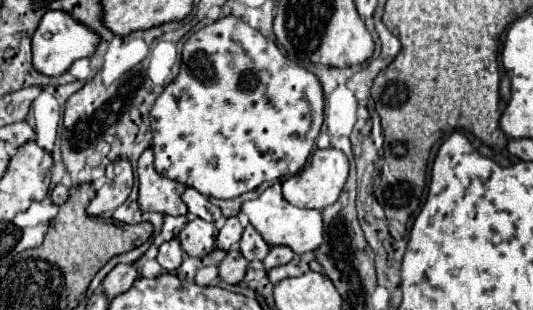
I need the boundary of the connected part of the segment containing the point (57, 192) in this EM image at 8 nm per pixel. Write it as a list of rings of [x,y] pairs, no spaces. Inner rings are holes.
[[[58,183],[58,185],[52,189],[52,193],[50,193],[50,199],[52,199],[52,203],[56,203],[56,205],[62,205],[62,203],[68,199],[68,193],[70,193],[70,189],[68,189],[66,185]]]

